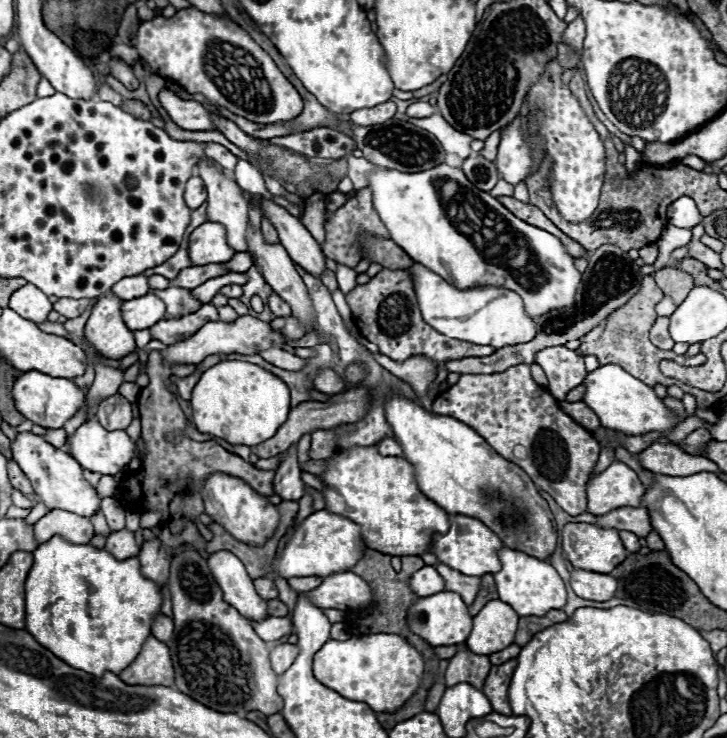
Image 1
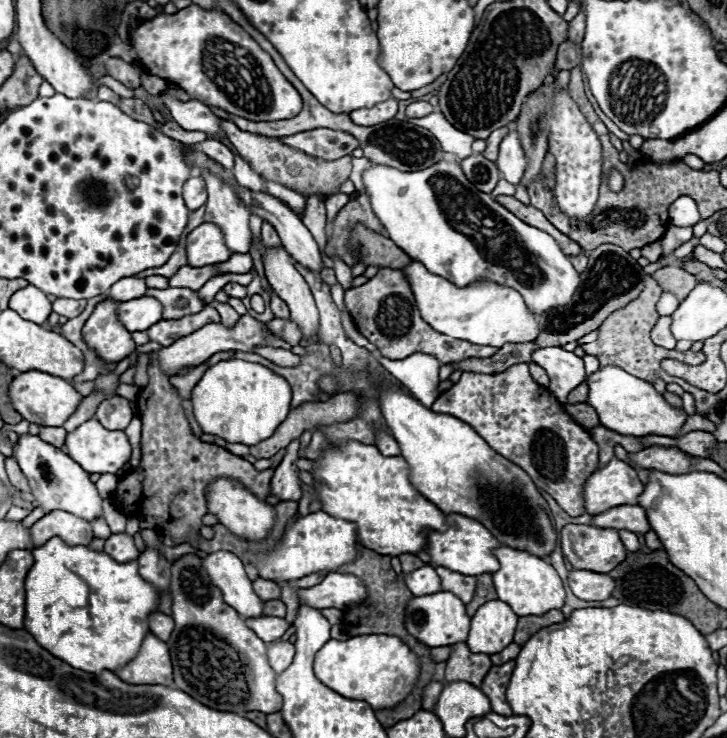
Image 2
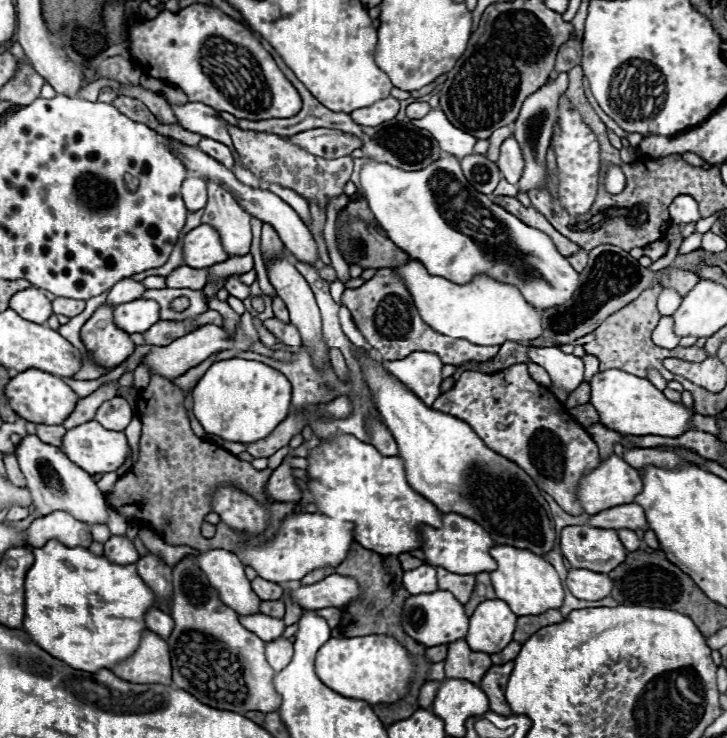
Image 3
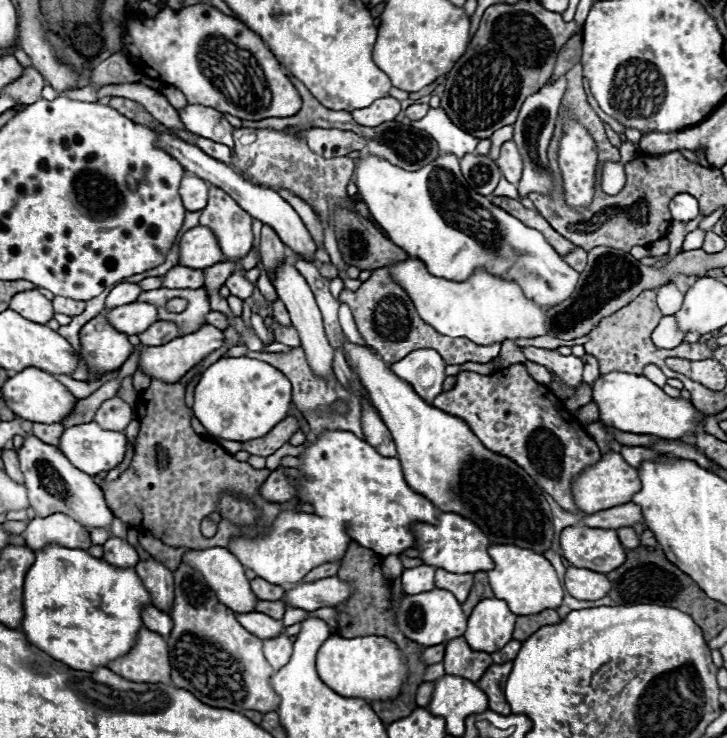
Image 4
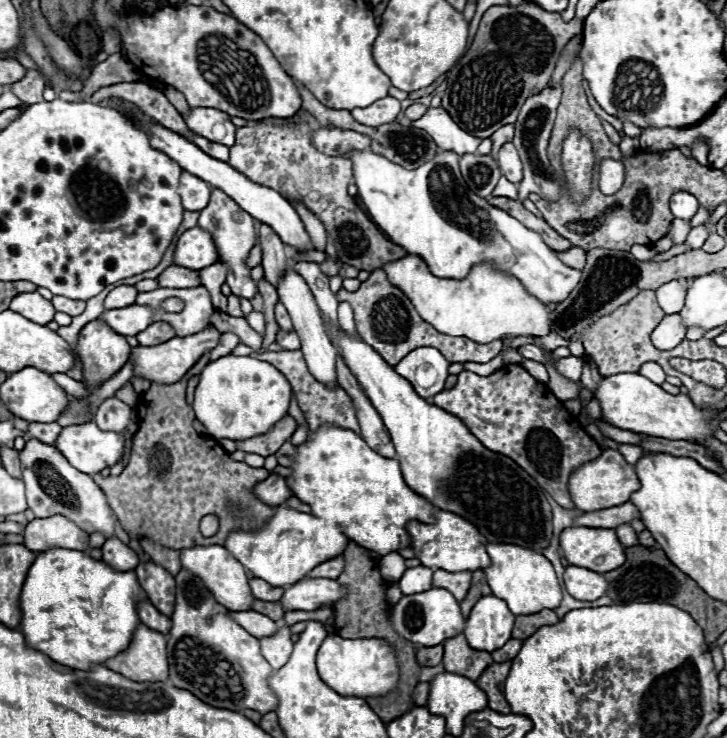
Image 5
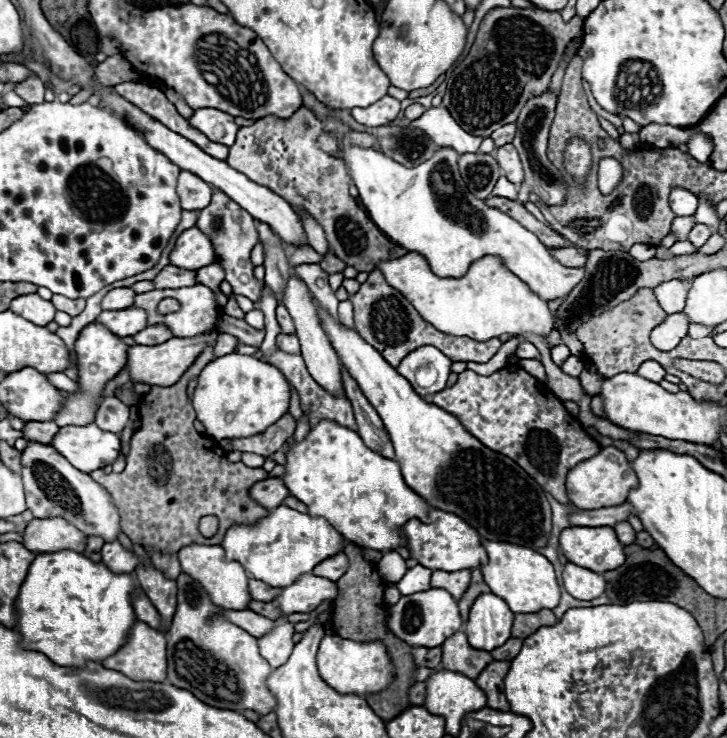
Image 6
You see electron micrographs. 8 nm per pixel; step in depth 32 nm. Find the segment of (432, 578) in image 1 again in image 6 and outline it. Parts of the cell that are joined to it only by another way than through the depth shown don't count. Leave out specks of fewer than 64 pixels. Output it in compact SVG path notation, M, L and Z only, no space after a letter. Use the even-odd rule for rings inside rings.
M414 566L414 568L406 570L404 578L396 586L404 596L408 596L408 592L424 592L424 590L428 590L430 588L430 578L432 578L430 568Z

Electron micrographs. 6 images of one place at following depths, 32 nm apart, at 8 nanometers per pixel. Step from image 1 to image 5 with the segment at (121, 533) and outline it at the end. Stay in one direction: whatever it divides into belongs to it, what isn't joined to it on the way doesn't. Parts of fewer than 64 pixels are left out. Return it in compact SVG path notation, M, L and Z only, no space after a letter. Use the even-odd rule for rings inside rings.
M108 538L106 544L104 544L102 554L104 554L102 560L116 570L132 570L140 562L138 554L130 546L120 542L118 538Z

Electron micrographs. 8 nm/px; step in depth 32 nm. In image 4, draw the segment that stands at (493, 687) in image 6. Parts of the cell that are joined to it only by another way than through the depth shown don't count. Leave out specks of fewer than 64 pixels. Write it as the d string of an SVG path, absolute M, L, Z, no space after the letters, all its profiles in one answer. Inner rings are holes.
M512 662L506 664L492 664L484 676L478 680L478 686L486 692L488 702L490 702L490 710L508 716L510 714L510 706L504 698L504 684L508 680L512 672Z

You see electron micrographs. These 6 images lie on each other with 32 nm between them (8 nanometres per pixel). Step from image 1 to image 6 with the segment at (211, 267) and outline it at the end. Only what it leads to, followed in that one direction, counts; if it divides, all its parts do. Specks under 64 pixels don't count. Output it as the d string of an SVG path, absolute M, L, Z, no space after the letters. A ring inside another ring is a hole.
M176 266L164 268L154 278L156 288L186 288L186 286L194 286L194 284L198 284L196 282L196 272L182 270L182 268L176 268Z

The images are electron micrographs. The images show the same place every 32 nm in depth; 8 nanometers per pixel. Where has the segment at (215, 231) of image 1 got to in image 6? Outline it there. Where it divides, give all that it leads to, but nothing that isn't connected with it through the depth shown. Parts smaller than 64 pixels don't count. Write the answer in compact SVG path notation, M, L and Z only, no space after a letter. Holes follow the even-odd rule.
M190 228L184 230L178 240L176 246L170 254L170 260L174 266L178 268L186 268L186 270L200 270L204 266L210 266L216 262L216 254L212 248L210 238L200 232L198 228Z

